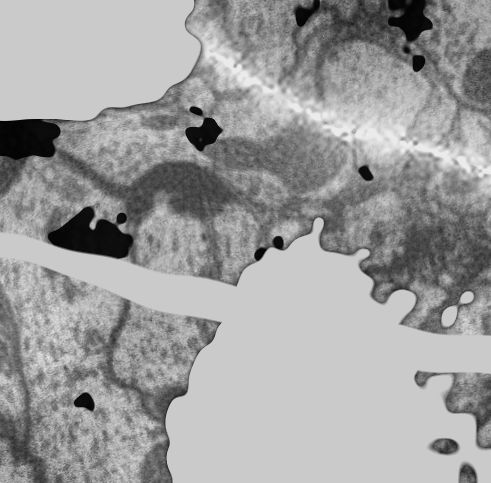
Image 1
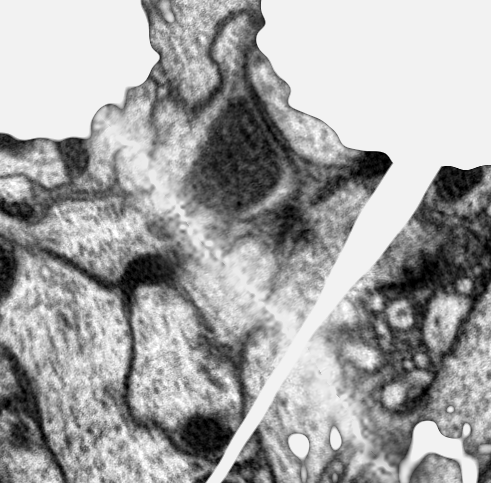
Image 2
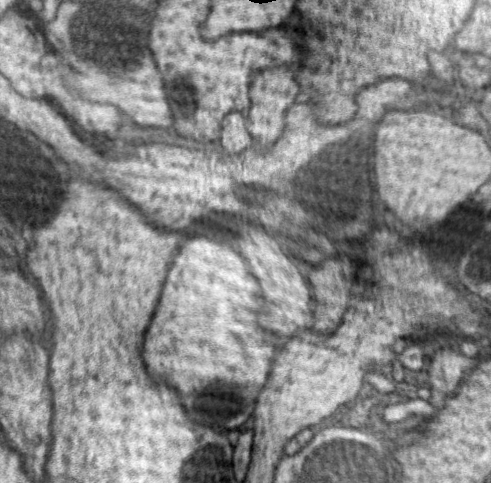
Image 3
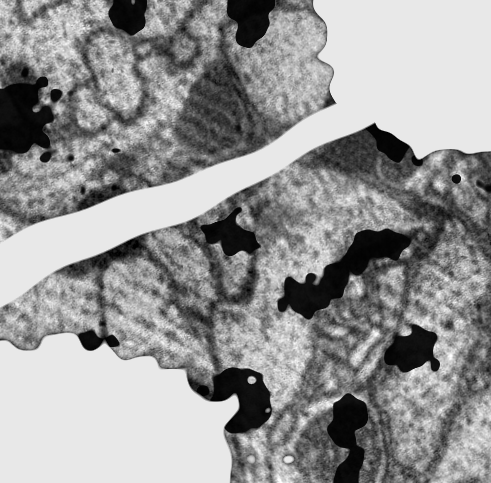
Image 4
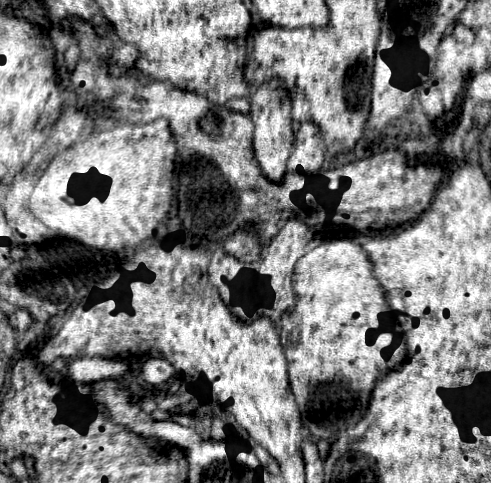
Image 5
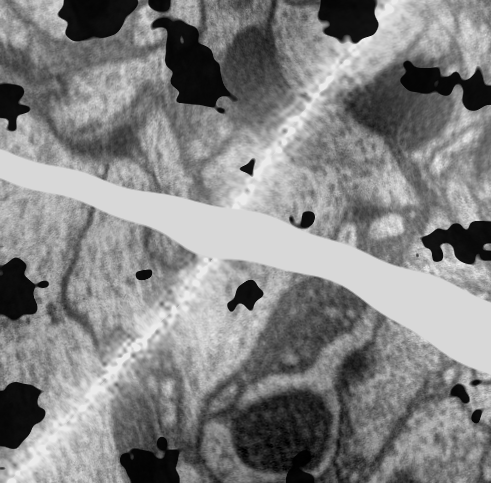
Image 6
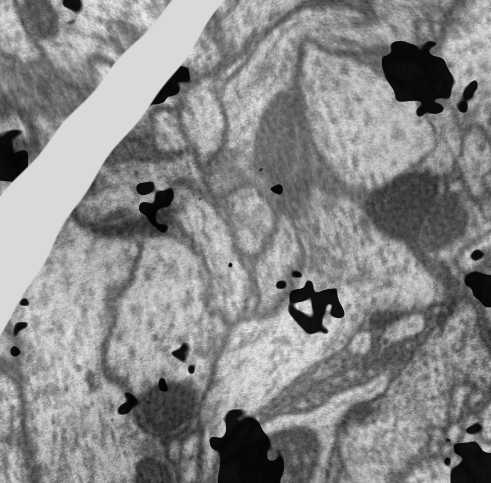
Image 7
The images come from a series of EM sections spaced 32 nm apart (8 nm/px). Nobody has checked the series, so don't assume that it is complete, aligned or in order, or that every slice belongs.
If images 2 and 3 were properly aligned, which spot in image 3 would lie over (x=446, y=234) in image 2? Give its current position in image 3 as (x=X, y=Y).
(x=464, y=306)

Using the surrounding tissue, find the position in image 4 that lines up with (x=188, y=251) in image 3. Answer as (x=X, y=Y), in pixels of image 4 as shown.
(x=109, y=282)

